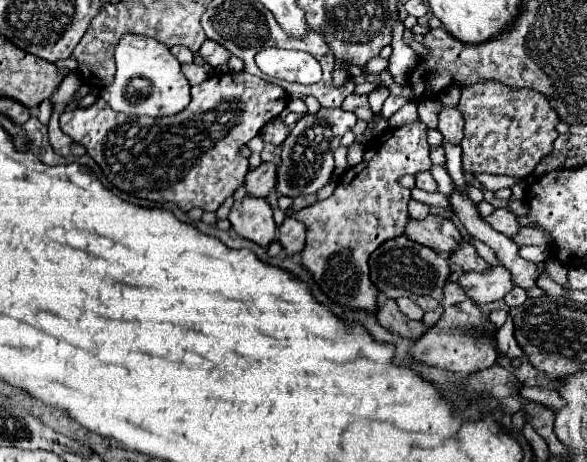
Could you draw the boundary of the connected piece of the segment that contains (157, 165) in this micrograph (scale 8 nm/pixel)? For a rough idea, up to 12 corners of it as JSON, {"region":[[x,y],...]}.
{"region":[[246,71],[130,123],[98,99],[60,129],[118,189],[216,211],[240,147],[286,107]]}

